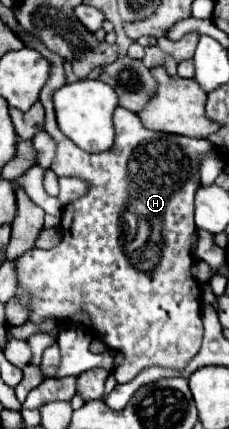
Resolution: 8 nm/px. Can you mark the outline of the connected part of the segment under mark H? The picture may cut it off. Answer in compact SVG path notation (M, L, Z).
M20 32L22 36L30 36L30 48L34 48L36 52L40 52L52 66L50 70L50 76L48 76L48 82L44 84L42 92L40 92L40 102L46 110L46 122L44 122L44 130L56 140L56 156L54 156L54 164L50 166L56 176L76 176L76 178L82 178L90 184L90 192L86 196L82 196L80 200L74 200L70 202L66 208L64 208L64 214L62 214L62 242L52 248L52 250L38 250L38 248L32 248L28 250L26 254L22 254L20 258L16 258L16 276L18 276L18 288L16 288L16 298L18 302L30 310L30 316L28 320L34 322L34 324L40 324L44 322L46 318L52 318L56 322L72 322L72 324L82 324L86 326L92 336L100 338L110 350L114 352L120 352L124 356L124 362L118 364L114 368L114 376L116 376L116 382L118 384L126 384L128 380L132 380L140 370L148 368L148 366L174 366L174 368L184 368L184 364L188 364L200 350L200 344L202 344L202 336L204 336L204 328L202 328L202 300L200 300L200 286L198 282L194 280L194 276L190 274L190 266L192 266L192 234L196 230L194 226L194 192L198 190L200 186L200 176L198 176L198 166L200 166L200 156L204 156L204 152L208 152L208 148L212 148L212 144L204 138L196 140L196 138L186 138L186 136L176 136L176 134L162 134L162 132L152 132L152 130L146 130L142 124L140 124L140 118L134 114L134 112L128 112L124 108L116 108L114 112L114 146L106 152L100 152L100 154L90 154L90 152L82 152L72 140L68 140L58 124L56 124L56 118L54 118L54 108L52 108L52 90L60 88L66 84L66 78L64 78L64 58L50 52L34 34L28 34L28 32Z

